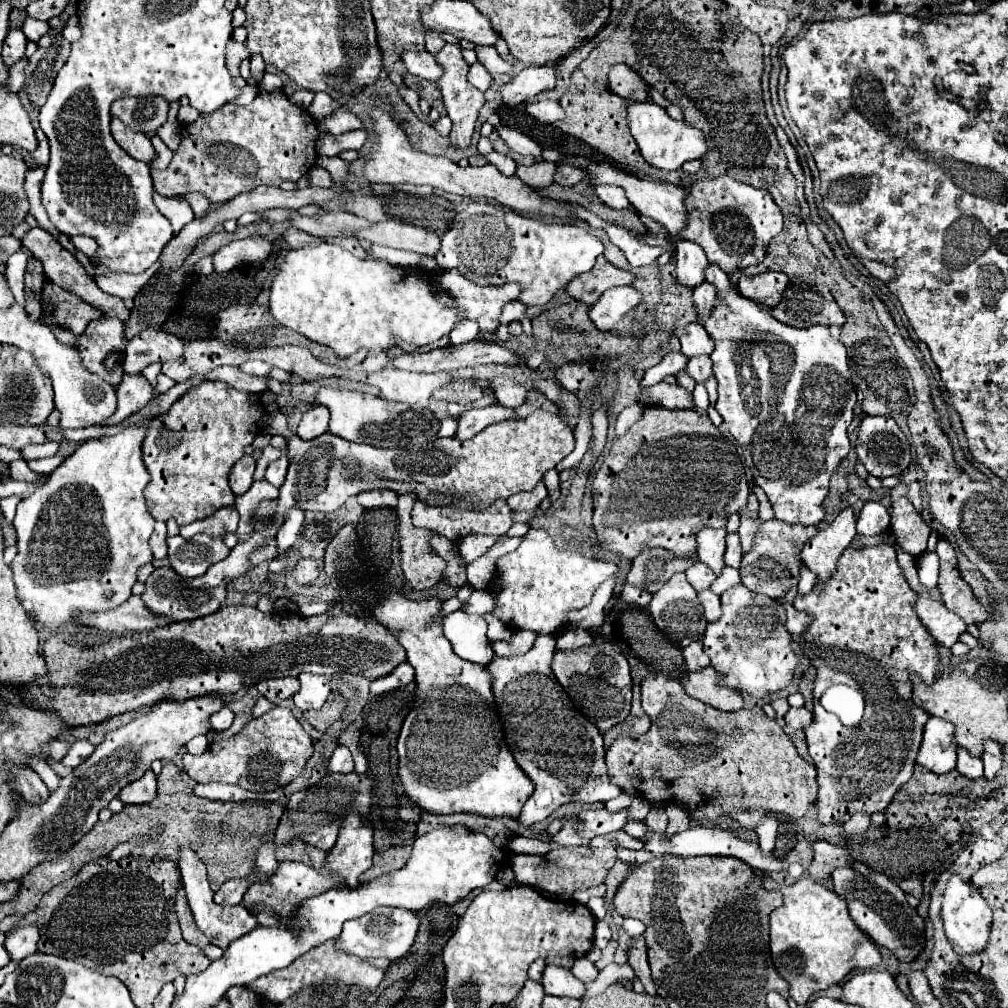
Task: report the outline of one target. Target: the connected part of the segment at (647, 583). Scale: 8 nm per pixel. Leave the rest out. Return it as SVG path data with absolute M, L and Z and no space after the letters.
M648 549L632 561L632 569L626 575L626 583L648 593L656 593L674 573L686 571L694 559L676 559L666 549Z

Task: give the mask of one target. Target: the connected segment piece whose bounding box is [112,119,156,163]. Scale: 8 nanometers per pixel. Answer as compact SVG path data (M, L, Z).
M112 119L112 137L130 157L144 163L152 163L156 159L156 151L150 139L144 133L134 133L130 127L126 129L120 119Z

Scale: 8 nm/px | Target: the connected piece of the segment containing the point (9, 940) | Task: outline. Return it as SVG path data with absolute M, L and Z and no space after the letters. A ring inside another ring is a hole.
M32 925L6 935L4 949L10 953L10 961L18 963L24 957L30 957L36 951L38 937L40 937L40 931L36 927L32 927Z

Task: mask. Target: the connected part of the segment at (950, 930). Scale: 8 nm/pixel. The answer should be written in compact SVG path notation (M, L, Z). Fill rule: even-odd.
M952 875L952 879L946 885L944 903L942 903L942 919L944 919L946 937L956 953L974 955L974 953L982 953L986 949L988 939L990 939L992 909L986 905L980 891L972 883L964 883L958 875Z

